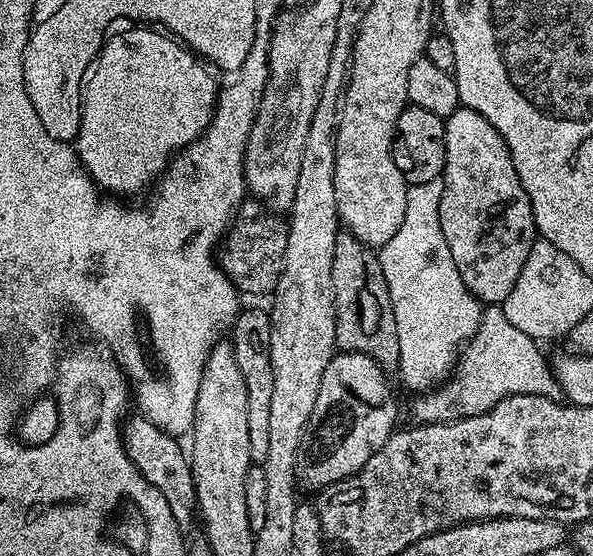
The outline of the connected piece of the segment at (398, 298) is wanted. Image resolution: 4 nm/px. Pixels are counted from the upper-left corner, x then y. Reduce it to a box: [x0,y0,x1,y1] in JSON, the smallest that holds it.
[379,177,483,395]

